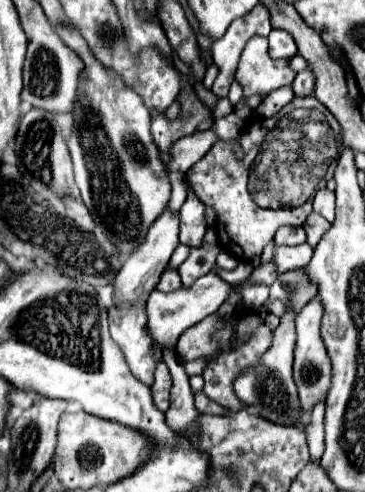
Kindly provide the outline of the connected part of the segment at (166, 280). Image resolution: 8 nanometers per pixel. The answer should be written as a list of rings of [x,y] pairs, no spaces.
[[[166,270],[158,282],[158,290],[160,292],[174,292],[174,290],[180,290],[182,282],[180,282],[180,276],[176,270]]]

